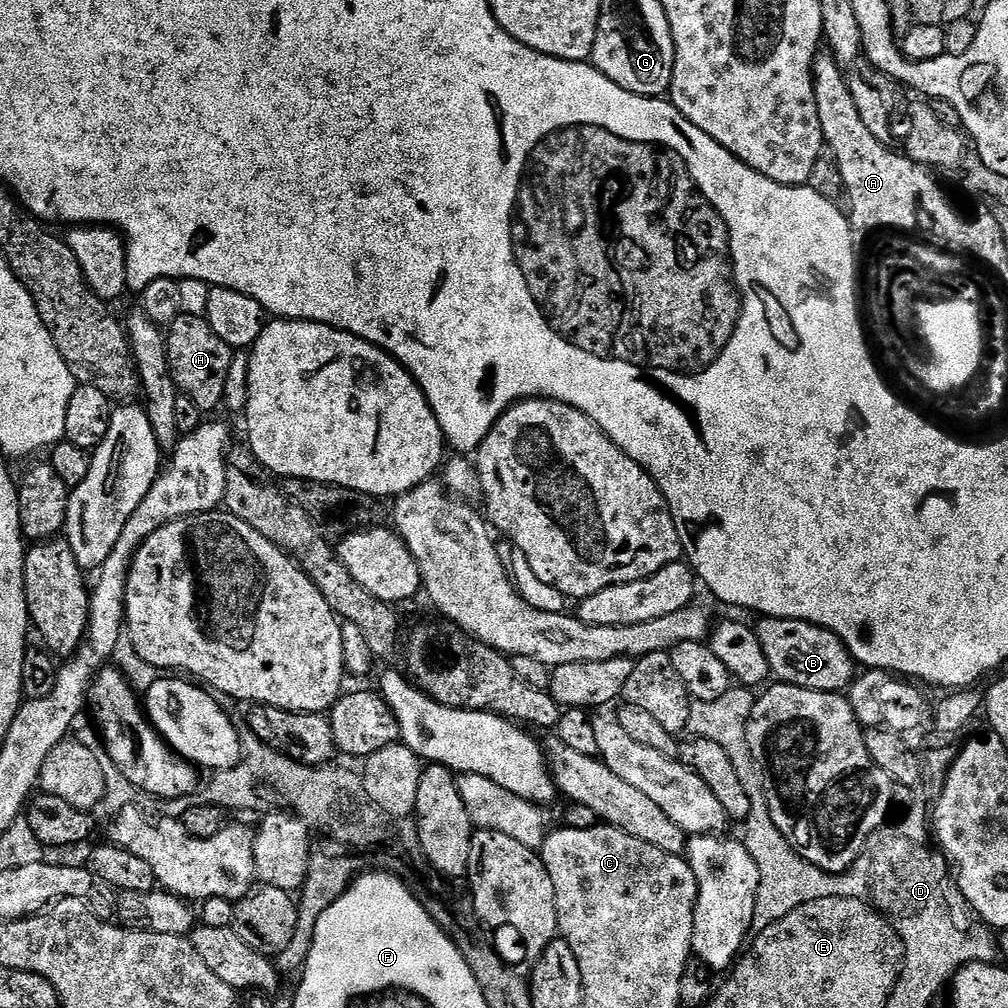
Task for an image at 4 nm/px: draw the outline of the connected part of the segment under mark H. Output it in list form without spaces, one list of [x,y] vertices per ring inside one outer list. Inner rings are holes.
[[[188,328],[184,333],[176,332],[173,336],[167,337],[168,341],[168,361],[172,377],[176,383],[177,389],[183,395],[190,397],[204,414],[210,414],[224,400],[224,391],[230,388],[229,376],[234,349],[226,342],[222,342],[217,336],[213,336],[211,331],[195,332]]]

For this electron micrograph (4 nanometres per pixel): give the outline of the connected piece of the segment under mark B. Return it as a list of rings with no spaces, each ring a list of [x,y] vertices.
[[[764,618],[759,622],[761,624],[755,625],[754,631],[758,642],[762,642],[762,650],[766,650],[766,660],[770,662],[772,676],[779,683],[790,684],[793,688],[837,694],[853,687],[858,665],[847,646],[830,630],[805,620]]]

